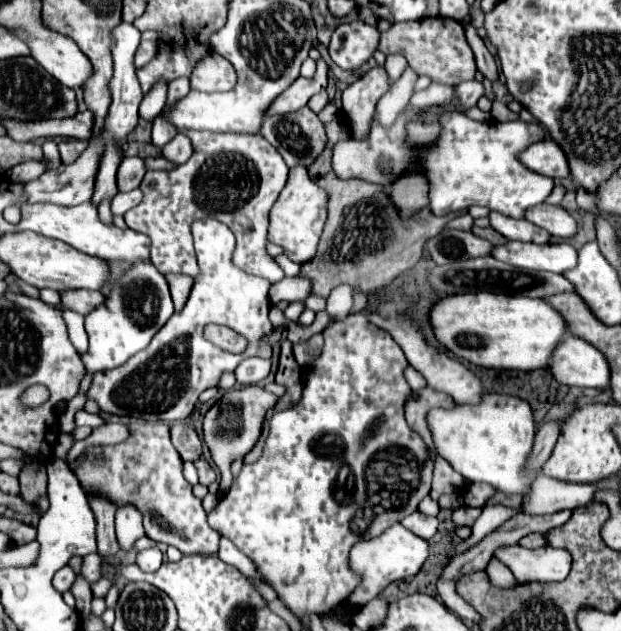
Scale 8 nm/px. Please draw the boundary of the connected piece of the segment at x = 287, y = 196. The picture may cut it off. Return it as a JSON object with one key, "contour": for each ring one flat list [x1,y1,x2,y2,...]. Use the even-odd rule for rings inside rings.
{"contour":[[291,167,287,185,283,187,281,195,277,197,277,201,269,211,269,237,267,237,269,243,279,245,291,261,305,263,313,259,317,251,317,241,321,237,325,219,327,219,325,191,309,179,305,167]]}

